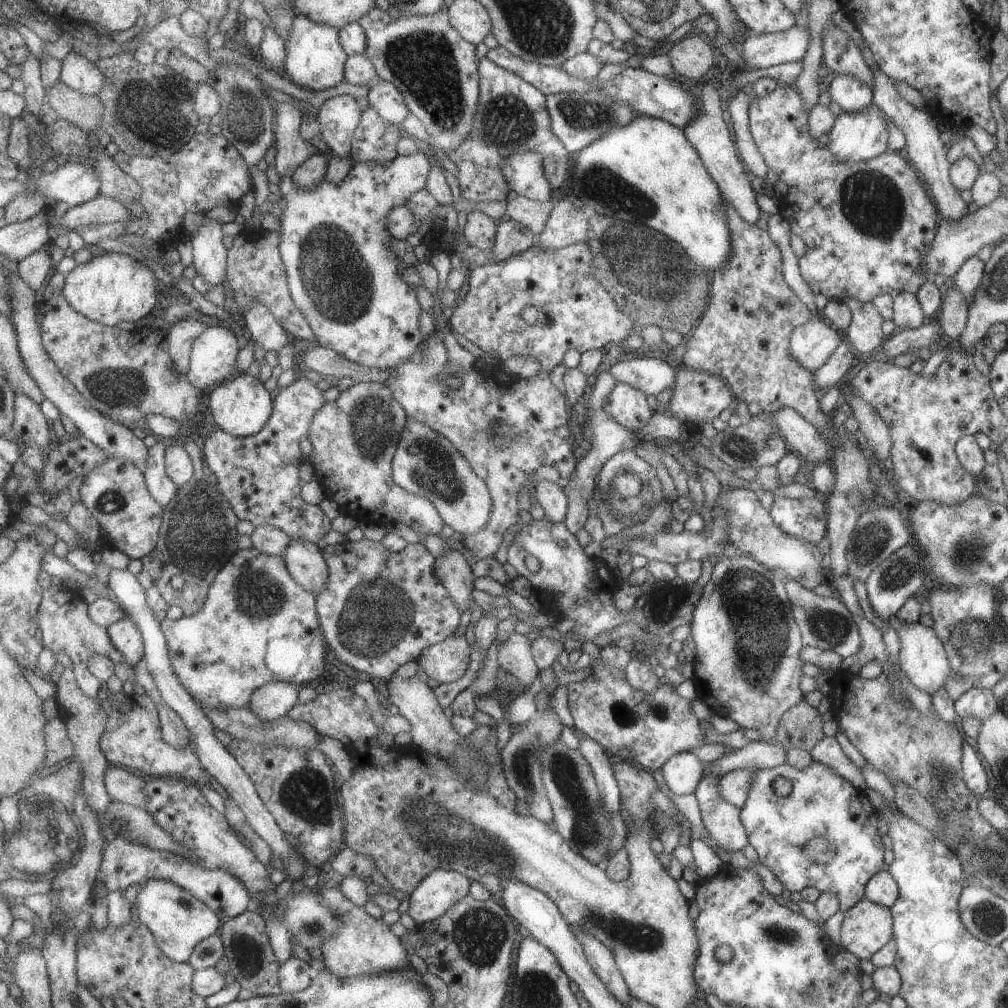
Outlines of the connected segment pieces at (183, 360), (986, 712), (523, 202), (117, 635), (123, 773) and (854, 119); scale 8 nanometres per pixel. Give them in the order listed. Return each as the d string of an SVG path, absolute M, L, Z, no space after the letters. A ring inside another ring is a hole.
M186 318L176 322L168 332L169 353L172 356L174 370L179 375L188 375L190 359L197 336L207 330L207 324Z
M978 687L967 690L954 702L954 710L959 720L974 717L980 722L994 714L1002 706L989 689Z
M520 195L508 203L505 219L510 219L533 230L535 236L541 235L553 213L555 201L535 201Z
M124 618L108 627L108 636L113 645L122 653L125 663L129 667L137 666L146 652L142 633L137 624L130 619Z
M113 765L106 771L104 782L112 799L146 808L144 787L147 777L143 774L135 776L127 772L127 768Z
M873 104L857 113L840 113L834 118L833 127L828 133L826 150L835 161L845 163L862 162L877 157L886 152L888 133L884 118L883 112Z

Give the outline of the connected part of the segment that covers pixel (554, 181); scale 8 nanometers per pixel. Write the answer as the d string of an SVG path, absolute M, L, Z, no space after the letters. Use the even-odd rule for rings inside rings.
M487 56L480 60L480 105L477 108L469 137L447 154L458 168L458 182L462 197L477 203L505 201L507 180L504 165L510 157L538 153L544 157L545 173L551 187L561 189L571 176L573 156L552 128L548 112L548 96Z

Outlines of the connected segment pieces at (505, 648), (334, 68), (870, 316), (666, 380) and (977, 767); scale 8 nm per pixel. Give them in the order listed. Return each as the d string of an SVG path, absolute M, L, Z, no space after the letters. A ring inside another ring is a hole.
M513 631L498 649L499 665L514 675L524 688L531 686L535 678L540 677L541 670L536 664L533 646L534 642L526 635Z
M305 14L296 17L292 36L286 44L286 63L283 73L303 89L324 91L336 87L346 79L348 52L341 45L340 29L329 24L317 23Z
M847 298L845 304L851 314L849 327L843 334L847 344L857 354L872 352L885 340L881 332L881 316L873 304L861 303L853 298Z
M640 352L637 358L618 361L609 369L616 383L626 383L646 396L656 396L663 390L674 387L677 366L671 366L655 358L648 358Z
M964 741L961 744L960 752L959 772L963 783L972 794L985 794L988 788L993 787L990 787L987 782L987 774L985 774L981 760L979 760L979 752Z

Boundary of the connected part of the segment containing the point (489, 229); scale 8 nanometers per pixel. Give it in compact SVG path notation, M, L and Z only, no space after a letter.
M471 212L464 226L464 237L469 246L479 248L481 251L492 250L498 236L498 224L499 222L483 212Z

